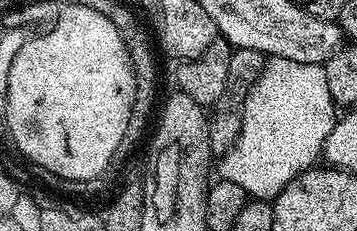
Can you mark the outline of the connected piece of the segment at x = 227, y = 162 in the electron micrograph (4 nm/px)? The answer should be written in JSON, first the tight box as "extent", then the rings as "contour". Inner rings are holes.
{"extent":[220,57,339,202],"contour":[[[271,57],[266,60],[264,71],[251,87],[241,114],[243,127],[239,139],[236,145],[220,158],[220,180],[243,187],[243,191],[250,198],[272,202],[300,173],[318,164],[322,156],[322,145],[338,121],[339,109],[333,104],[331,91],[327,91],[327,71],[324,65],[295,63],[295,59]]]}

